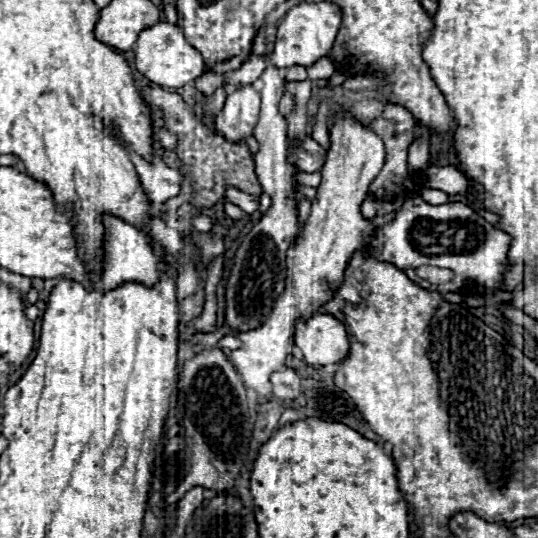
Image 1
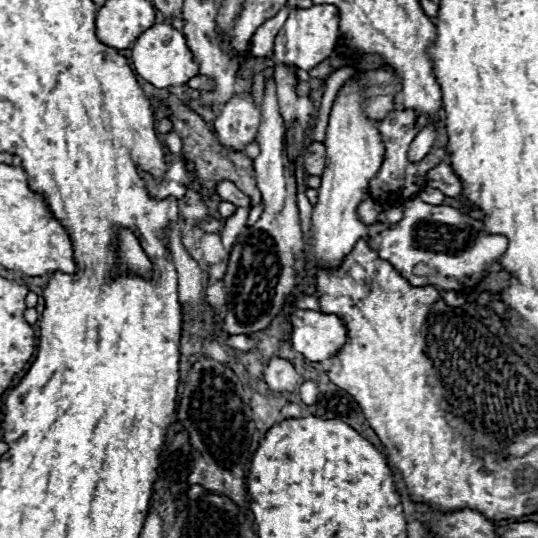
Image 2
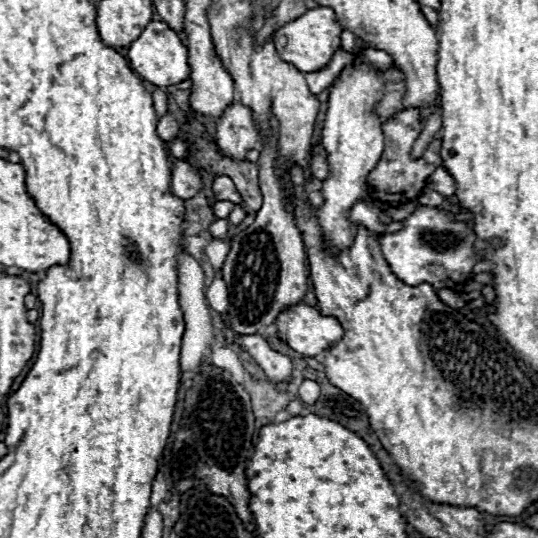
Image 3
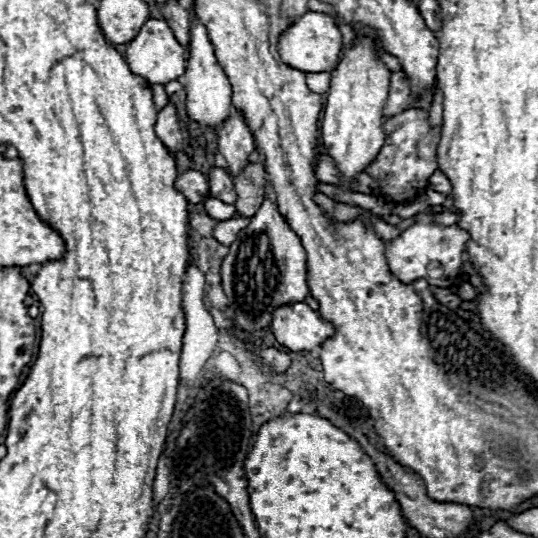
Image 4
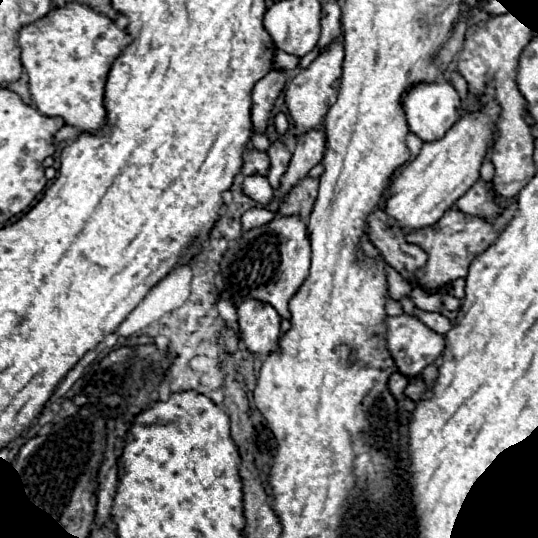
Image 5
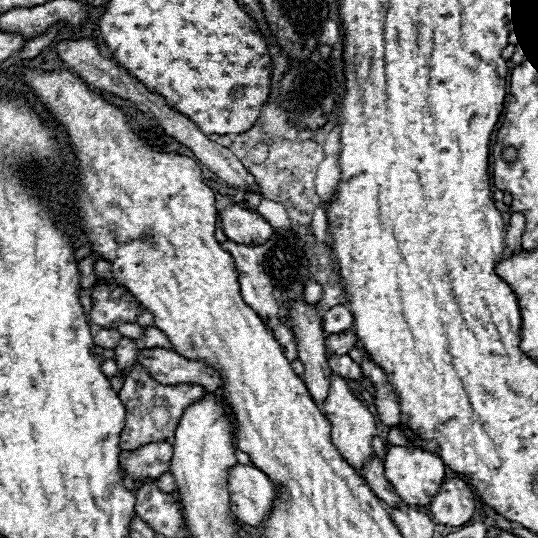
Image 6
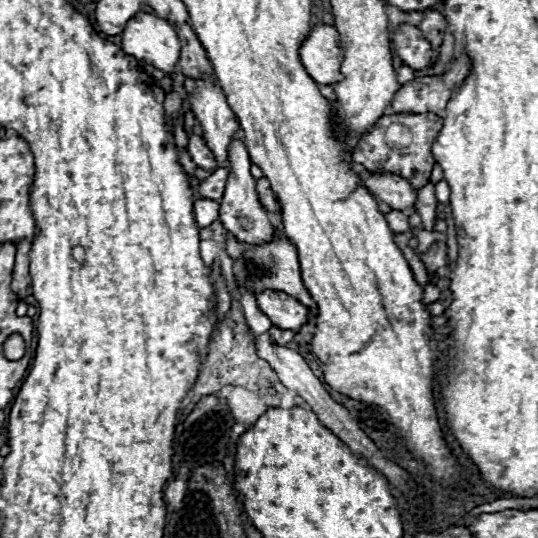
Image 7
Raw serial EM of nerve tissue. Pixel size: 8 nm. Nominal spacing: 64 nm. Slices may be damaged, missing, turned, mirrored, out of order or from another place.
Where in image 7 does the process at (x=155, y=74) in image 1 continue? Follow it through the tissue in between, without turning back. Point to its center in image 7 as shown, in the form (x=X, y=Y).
(x=148, y=39)

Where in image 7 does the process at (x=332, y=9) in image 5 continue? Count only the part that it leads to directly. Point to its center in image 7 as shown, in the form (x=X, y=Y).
(x=194, y=63)

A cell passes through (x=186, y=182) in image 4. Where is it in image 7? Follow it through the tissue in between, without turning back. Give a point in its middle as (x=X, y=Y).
(x=213, y=188)

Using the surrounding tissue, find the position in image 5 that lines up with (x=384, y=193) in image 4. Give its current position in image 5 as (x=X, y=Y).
(x=407, y=270)

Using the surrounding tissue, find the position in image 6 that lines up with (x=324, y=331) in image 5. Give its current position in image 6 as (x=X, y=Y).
(x=187, y=259)

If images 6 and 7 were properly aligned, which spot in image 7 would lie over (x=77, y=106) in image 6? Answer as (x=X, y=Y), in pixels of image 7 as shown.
(x=437, y=457)

